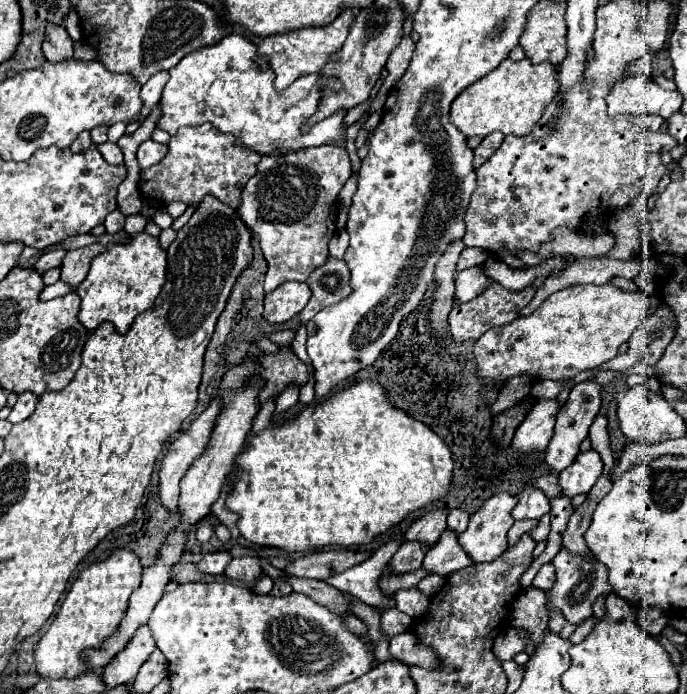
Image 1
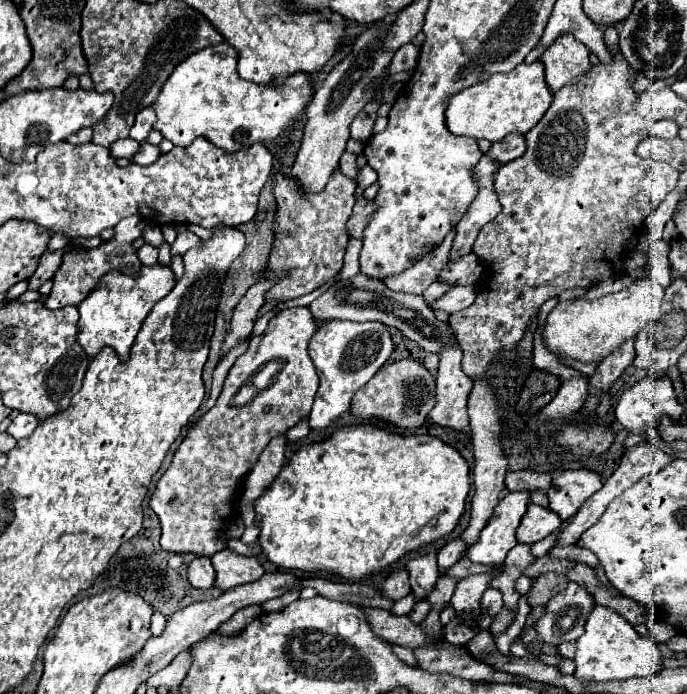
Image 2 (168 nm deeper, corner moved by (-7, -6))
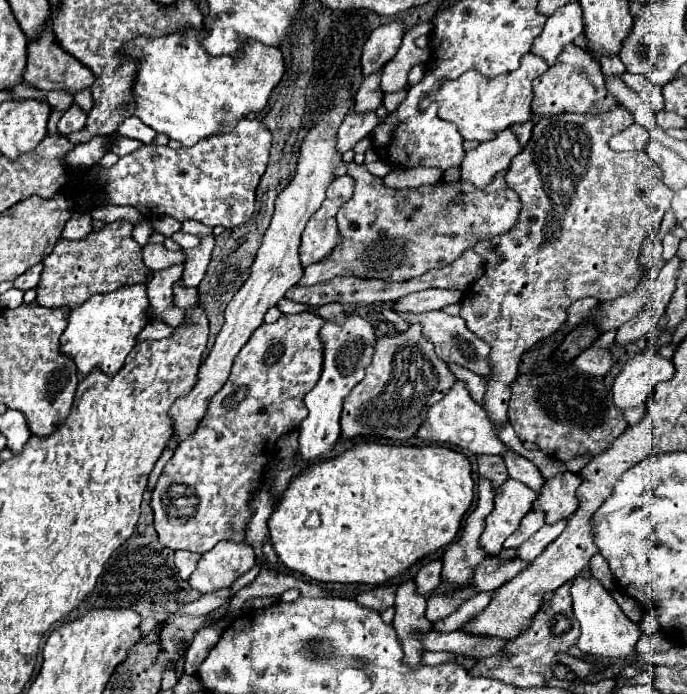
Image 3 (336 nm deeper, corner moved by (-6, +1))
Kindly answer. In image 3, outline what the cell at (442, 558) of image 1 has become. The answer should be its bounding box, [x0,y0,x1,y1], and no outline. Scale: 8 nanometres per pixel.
[474,555,530,591]

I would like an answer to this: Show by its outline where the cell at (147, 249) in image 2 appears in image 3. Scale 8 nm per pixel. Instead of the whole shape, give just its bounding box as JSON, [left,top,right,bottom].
[142,243,184,271]

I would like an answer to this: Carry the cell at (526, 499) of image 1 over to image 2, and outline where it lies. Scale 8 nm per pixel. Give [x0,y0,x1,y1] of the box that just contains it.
[517,504,561,544]

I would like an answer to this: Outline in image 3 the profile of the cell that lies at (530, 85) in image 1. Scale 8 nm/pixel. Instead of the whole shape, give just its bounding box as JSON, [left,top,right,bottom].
[422,53,548,141]

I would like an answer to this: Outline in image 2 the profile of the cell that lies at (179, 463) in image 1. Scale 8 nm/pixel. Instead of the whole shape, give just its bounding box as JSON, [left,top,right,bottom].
[149,306,319,556]

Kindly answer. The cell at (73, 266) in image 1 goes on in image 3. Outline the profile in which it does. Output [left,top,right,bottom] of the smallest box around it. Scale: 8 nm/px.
[36,221,148,307]

